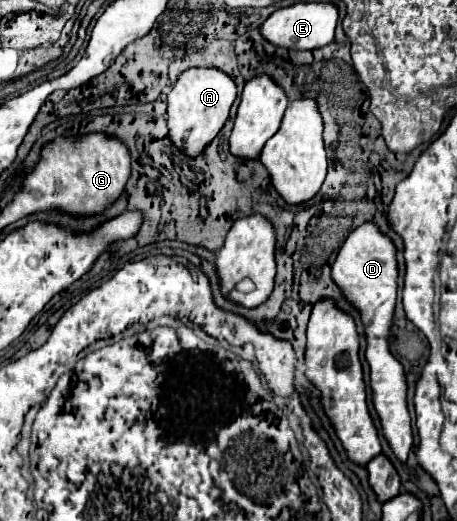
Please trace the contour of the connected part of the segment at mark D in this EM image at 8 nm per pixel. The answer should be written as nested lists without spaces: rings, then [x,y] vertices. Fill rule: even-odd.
[[[364,222],[358,226],[342,244],[338,250],[336,262],[332,264],[332,282],[340,288],[342,296],[350,306],[354,306],[362,318],[364,324],[364,336],[366,336],[366,360],[370,364],[370,388],[372,388],[372,404],[376,408],[376,414],[382,424],[382,434],[386,442],[390,444],[394,456],[400,462],[406,462],[408,452],[412,448],[412,420],[406,406],[406,378],[402,364],[390,354],[388,350],[388,336],[390,336],[390,324],[396,304],[396,292],[398,292],[398,264],[396,264],[396,248],[380,234],[378,226],[374,222]]]

